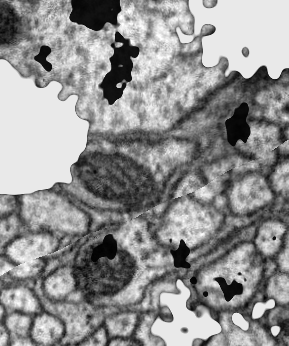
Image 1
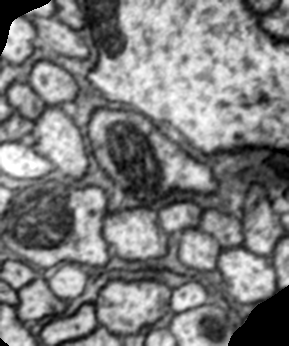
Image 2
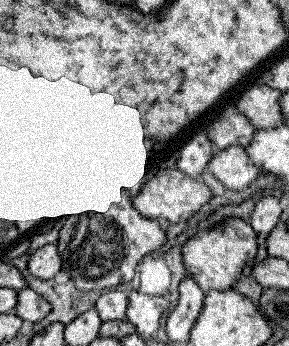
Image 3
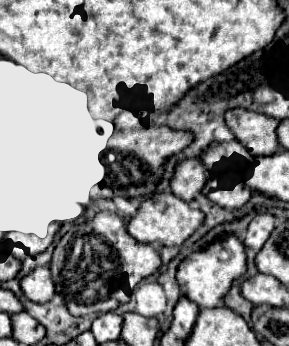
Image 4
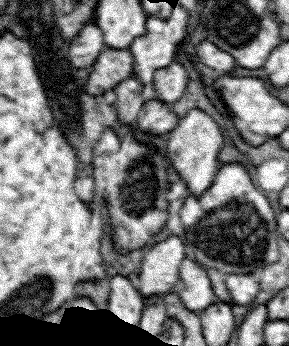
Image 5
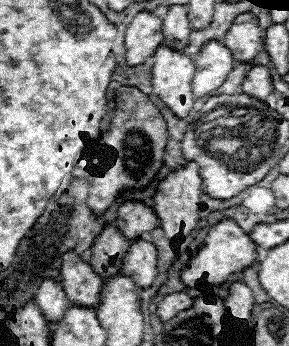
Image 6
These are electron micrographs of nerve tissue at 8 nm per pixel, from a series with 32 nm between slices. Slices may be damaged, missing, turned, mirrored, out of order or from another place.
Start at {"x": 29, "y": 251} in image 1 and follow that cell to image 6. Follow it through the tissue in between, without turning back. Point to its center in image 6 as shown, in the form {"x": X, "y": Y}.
{"x": 215, "y": 62}

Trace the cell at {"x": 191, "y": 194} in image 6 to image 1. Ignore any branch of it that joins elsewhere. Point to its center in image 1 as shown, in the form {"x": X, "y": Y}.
{"x": 187, "y": 225}

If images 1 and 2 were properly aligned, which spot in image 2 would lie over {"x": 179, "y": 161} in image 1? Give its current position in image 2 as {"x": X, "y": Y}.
{"x": 197, "y": 192}

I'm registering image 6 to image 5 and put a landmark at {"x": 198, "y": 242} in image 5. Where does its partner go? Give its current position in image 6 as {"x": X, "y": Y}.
{"x": 205, "y": 122}

